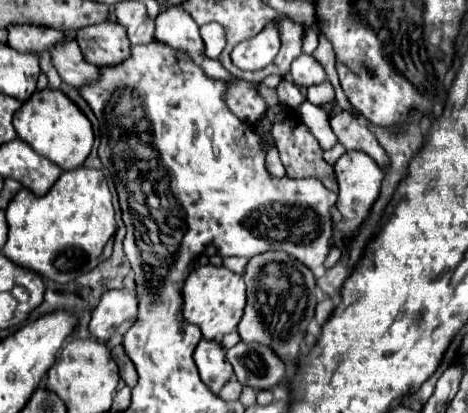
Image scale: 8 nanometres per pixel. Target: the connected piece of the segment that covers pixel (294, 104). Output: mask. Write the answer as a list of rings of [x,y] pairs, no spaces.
[[[281,80],[281,84],[277,86],[277,94],[281,96],[281,103],[290,106],[293,109],[298,108],[307,99],[299,88],[293,84],[293,82],[287,82],[287,80]]]

